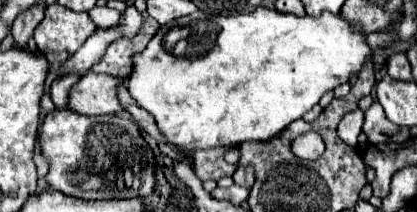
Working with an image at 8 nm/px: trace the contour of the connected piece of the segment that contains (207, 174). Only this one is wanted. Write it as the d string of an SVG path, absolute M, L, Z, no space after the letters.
M218 147L192 153L194 157L194 173L200 181L218 181L222 177L232 177L236 171L236 165L230 165L224 161L224 151L233 148Z

